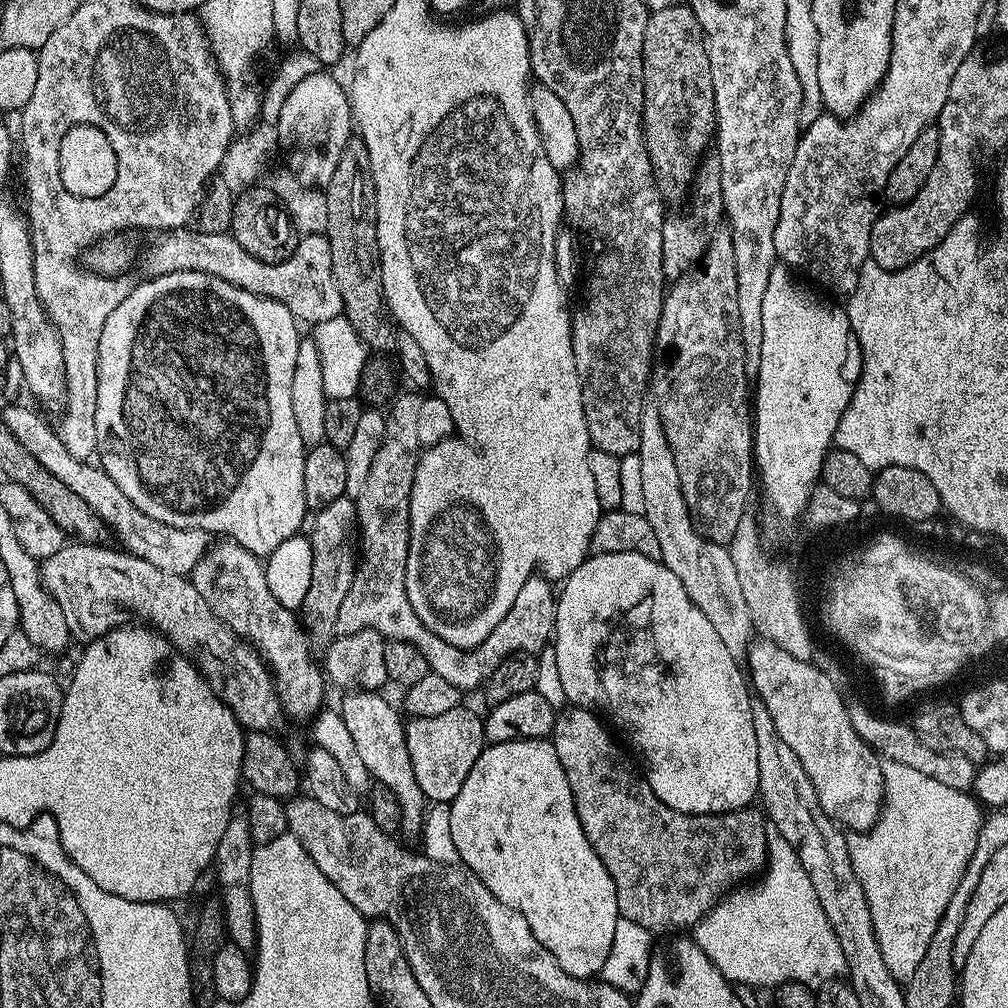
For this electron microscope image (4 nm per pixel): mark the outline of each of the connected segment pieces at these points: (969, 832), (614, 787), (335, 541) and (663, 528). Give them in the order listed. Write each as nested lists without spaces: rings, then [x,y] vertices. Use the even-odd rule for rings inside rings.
[[[884,760],[882,765],[884,803],[880,805],[876,824],[869,832],[849,831],[848,849],[854,874],[858,874],[858,882],[862,882],[866,894],[866,906],[870,906],[882,962],[886,962],[886,970],[890,970],[896,980],[907,982],[926,955],[926,946],[930,946],[930,938],[934,938],[934,930],[938,930],[942,910],[946,910],[946,902],[950,902],[950,894],[954,894],[954,886],[958,886],[970,862],[970,854],[974,854],[982,808],[975,795],[942,786],[942,782],[910,766],[902,766],[902,762]]]
[[[568,706],[557,715],[550,737],[558,762],[562,762],[562,770],[566,770],[566,782],[570,782],[578,822],[582,822],[594,854],[602,858],[602,866],[606,866],[614,882],[623,919],[638,922],[638,926],[653,934],[668,932],[671,928],[691,929],[719,900],[743,885],[751,872],[759,873],[768,863],[765,817],[752,806],[739,808],[737,812],[721,812],[719,816],[695,816],[670,810],[670,806],[650,790],[647,779],[628,765],[623,750],[612,741],[603,723],[595,711]]]
[[[348,495],[334,499],[328,506],[319,509],[315,516],[317,517],[312,524],[312,530],[309,529],[308,532],[314,557],[313,573],[310,578],[310,589],[306,592],[303,606],[300,609],[300,621],[308,635],[309,648],[313,653],[322,654],[327,651],[335,639],[339,607],[342,606],[343,599],[350,592],[350,586],[353,585],[353,578],[358,567],[359,520],[356,503]]]
[[[645,403],[640,415],[639,450],[636,455],[641,463],[644,516],[657,535],[661,563],[677,575],[678,582],[682,583],[690,600],[709,619],[710,626],[717,631],[718,638],[725,643],[730,656],[737,662],[743,661],[747,657],[754,629],[732,553],[725,545],[710,542],[697,532],[682,496],[678,466],[674,463],[673,450],[666,439],[665,427],[662,426],[661,414],[655,403]]]

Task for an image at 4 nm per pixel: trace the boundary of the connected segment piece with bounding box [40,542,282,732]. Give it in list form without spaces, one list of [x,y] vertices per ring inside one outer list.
[[[68,542],[62,550],[58,550],[58,554],[50,554],[50,558],[40,564],[40,581],[44,584],[44,589],[62,606],[62,614],[66,614],[66,626],[70,626],[72,631],[72,640],[98,640],[108,635],[112,629],[127,625],[128,616],[137,616],[140,619],[137,621],[147,622],[161,636],[167,636],[176,651],[187,656],[196,665],[214,694],[218,694],[218,698],[222,698],[222,702],[226,702],[226,706],[231,708],[241,728],[248,732],[272,732],[275,724],[282,720],[280,696],[276,693],[272,671],[255,647],[245,637],[232,632],[230,626],[226,626],[226,622],[222,622],[222,618],[218,618],[218,614],[210,610],[210,602],[206,602],[206,598],[198,594],[189,577],[166,574],[166,570],[158,570],[158,566],[119,547],[104,547],[108,546],[103,543]]]

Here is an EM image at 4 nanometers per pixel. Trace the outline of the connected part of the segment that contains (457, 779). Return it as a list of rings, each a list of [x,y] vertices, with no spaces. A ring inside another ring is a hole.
[[[467,706],[446,710],[446,714],[438,714],[435,718],[413,716],[405,723],[404,734],[406,750],[410,752],[410,766],[414,766],[414,778],[418,778],[418,786],[422,786],[425,801],[432,804],[446,804],[454,799],[458,790],[462,790],[462,782],[466,782],[466,774],[470,774],[474,762],[478,762],[478,754],[486,746],[481,713]]]

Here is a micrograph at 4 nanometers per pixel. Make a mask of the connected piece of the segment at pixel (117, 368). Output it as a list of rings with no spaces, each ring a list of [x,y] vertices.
[[[171,272],[165,276],[145,279],[145,281],[145,284],[137,283],[133,286],[130,294],[126,298],[122,298],[121,304],[111,312],[110,318],[106,318],[106,326],[102,326],[102,339],[98,342],[98,410],[94,414],[94,430],[98,430],[96,456],[99,467],[103,468],[106,474],[110,474],[110,478],[114,478],[114,482],[118,482],[118,490],[122,490],[122,494],[126,494],[126,498],[130,498],[130,502],[134,502],[134,506],[138,506],[138,510],[142,510],[142,514],[150,514],[150,518],[154,518],[158,522],[166,522],[166,526],[197,528],[215,535],[217,532],[220,535],[217,537],[227,538],[229,541],[240,544],[255,556],[266,558],[278,546],[282,546],[282,542],[286,542],[286,538],[297,535],[303,529],[300,527],[303,526],[304,515],[306,515],[304,495],[302,494],[302,466],[306,449],[301,436],[298,435],[298,426],[294,422],[294,409],[290,403],[290,382],[294,382],[294,366],[296,365],[298,346],[302,339],[302,333],[296,329],[298,321],[295,316],[290,314],[290,310],[286,310],[286,306],[282,306],[282,302],[267,300],[266,297],[258,294],[250,294],[250,290],[230,286],[230,282],[222,282],[222,278],[214,278],[205,272]]]

